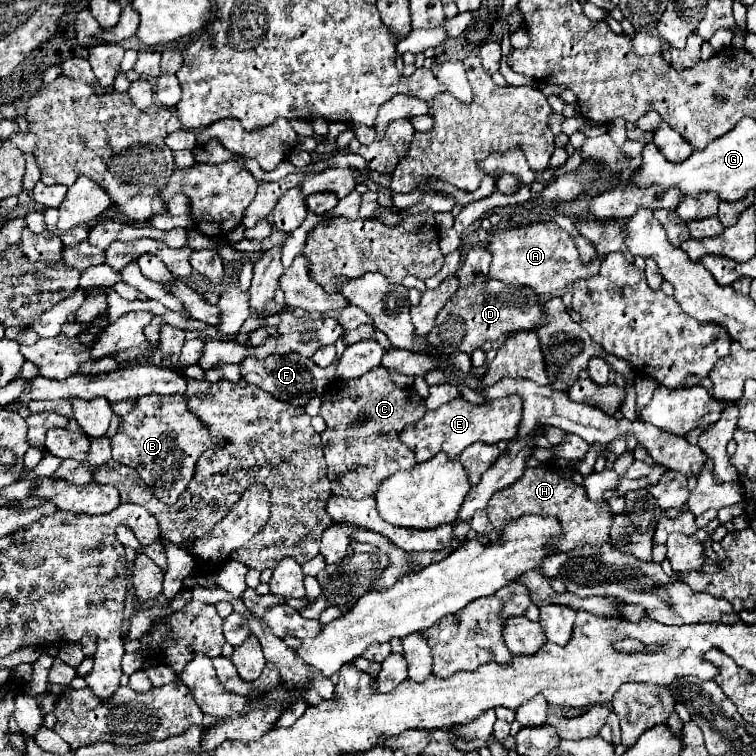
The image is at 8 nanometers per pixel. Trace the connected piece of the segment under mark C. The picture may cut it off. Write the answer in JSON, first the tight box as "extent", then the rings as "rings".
{"extent":[320,367,424,499],"rings":[[[372,367],[368,375],[356,379],[332,381],[320,407],[320,417],[326,421],[322,445],[332,491],[340,497],[362,499],[374,495],[382,479],[400,469],[412,469],[416,459],[396,435],[416,423],[416,419],[422,419],[424,411],[424,399],[412,387],[402,389],[394,385],[384,367]]]}

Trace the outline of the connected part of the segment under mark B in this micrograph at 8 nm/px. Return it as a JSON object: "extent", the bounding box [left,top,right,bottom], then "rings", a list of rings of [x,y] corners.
{"extent":[112,395,214,505],"rings":[[[146,395],[140,397],[134,409],[120,419],[112,441],[112,459],[138,471],[140,479],[166,505],[178,501],[188,481],[194,475],[196,461],[206,449],[214,449],[214,439],[208,427],[200,425],[190,413],[182,395]]]}

